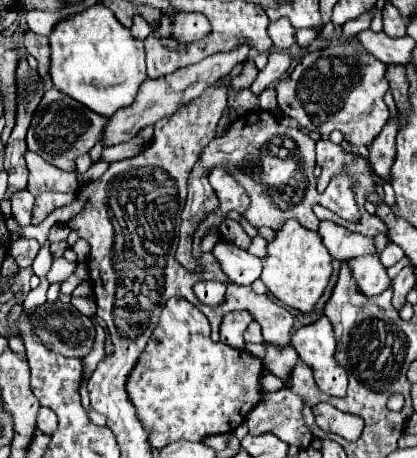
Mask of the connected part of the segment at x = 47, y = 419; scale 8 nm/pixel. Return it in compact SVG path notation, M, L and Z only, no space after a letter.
M41 407L41 409L39 409L39 419L37 419L39 431L45 433L45 435L49 435L49 433L55 431L55 425L57 425L55 413L53 413L51 409L47 409L47 407Z

